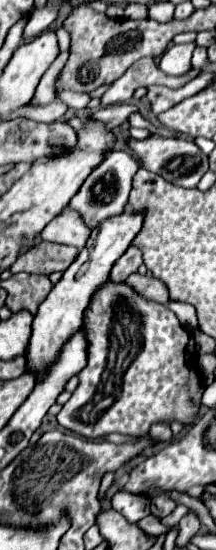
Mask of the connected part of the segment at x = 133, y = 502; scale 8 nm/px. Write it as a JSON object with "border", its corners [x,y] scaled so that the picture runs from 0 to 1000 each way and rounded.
{"border":[[[542,893],[514,907],[514,918],[579,940],[597,940],[606,951],[634,951],[694,935],[690,909],[662,900],[588,896],[588,893]]]}

